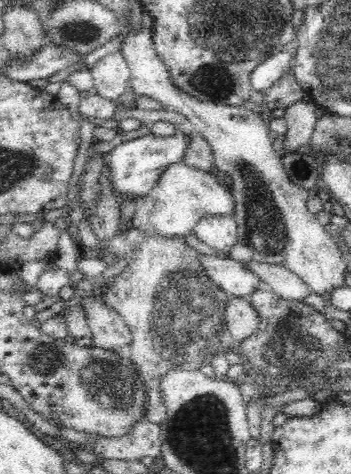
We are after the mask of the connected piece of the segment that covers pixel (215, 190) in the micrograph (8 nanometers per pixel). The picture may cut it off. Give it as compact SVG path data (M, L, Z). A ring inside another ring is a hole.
M184 161L166 167L157 185L138 203L131 223L134 228L150 234L171 238L193 233L195 225L206 215L234 215L236 205L231 191L220 185L216 174L186 165Z

